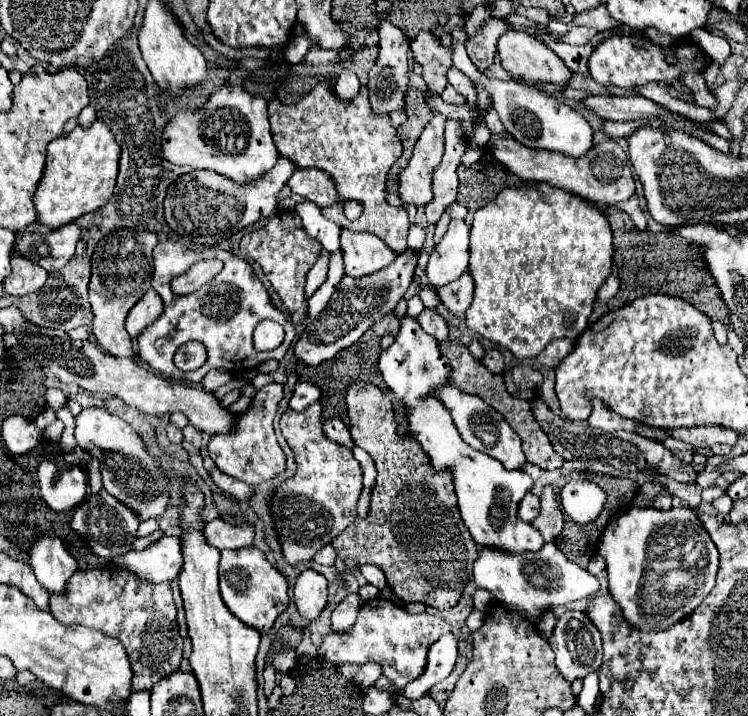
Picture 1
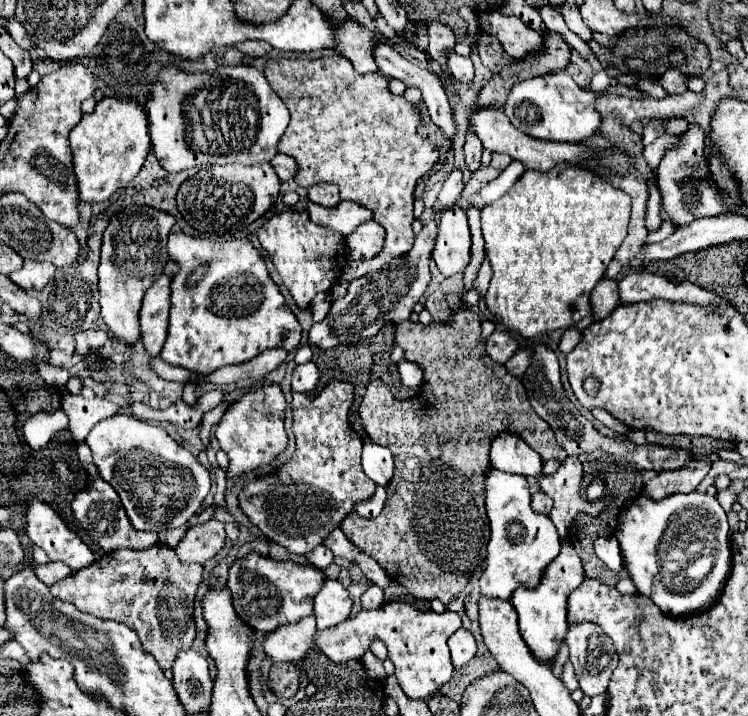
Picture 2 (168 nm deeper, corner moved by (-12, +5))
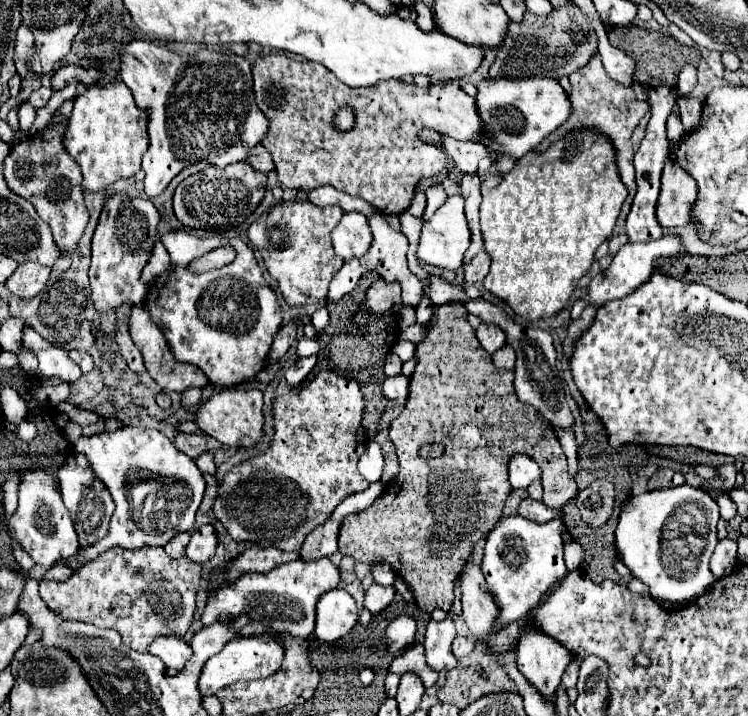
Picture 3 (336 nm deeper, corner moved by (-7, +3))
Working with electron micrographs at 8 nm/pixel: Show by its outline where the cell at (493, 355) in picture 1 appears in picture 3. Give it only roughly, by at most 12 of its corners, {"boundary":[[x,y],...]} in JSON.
{"boundary":[[483,322],[475,332],[483,350],[495,354],[505,346],[505,332]]}

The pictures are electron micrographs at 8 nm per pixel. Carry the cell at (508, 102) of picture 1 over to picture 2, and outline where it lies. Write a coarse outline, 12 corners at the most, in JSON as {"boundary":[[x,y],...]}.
{"boundary":[[566,72],[528,78],[504,112],[516,130],[554,142],[582,142],[600,128],[596,92]]}

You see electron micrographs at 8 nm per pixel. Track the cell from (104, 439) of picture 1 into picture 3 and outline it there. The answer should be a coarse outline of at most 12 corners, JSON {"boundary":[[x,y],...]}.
{"boundary":[[153,428],[79,436],[113,496],[113,546],[165,546],[205,494],[195,460]]}

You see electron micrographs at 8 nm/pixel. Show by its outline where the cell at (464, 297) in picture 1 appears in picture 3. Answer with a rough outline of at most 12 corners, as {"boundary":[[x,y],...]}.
{"boundary":[[481,250],[465,270],[467,284],[479,284],[489,272],[489,254]]}

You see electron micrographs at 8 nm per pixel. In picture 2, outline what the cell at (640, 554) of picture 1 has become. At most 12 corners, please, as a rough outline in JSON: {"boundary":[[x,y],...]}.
{"boundary":[[688,492],[622,510],[638,592],[670,616],[718,600],[728,518]]}

